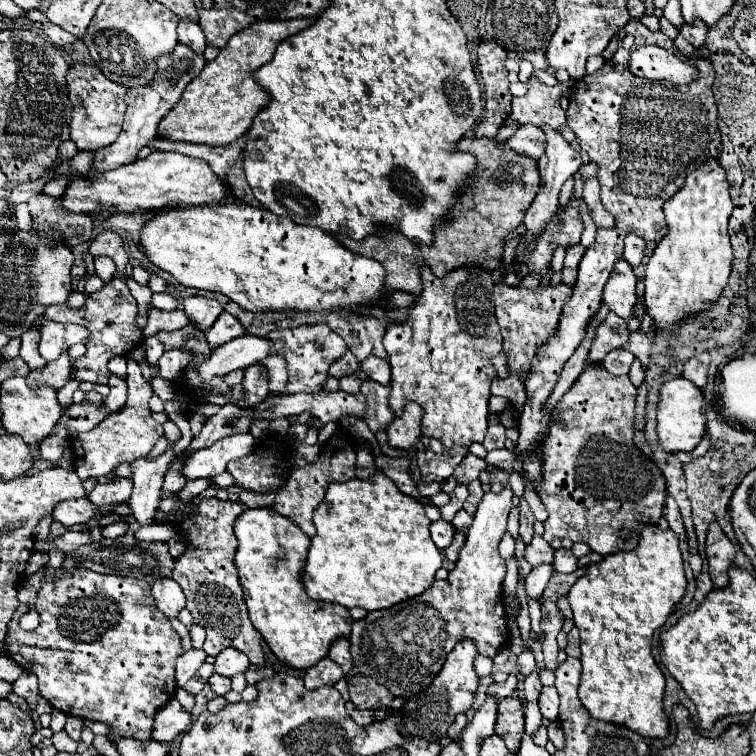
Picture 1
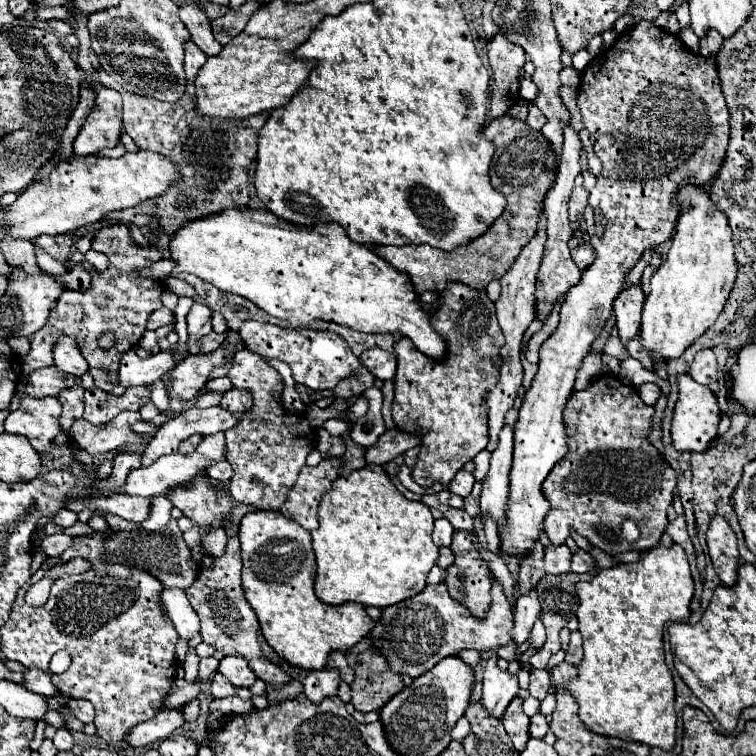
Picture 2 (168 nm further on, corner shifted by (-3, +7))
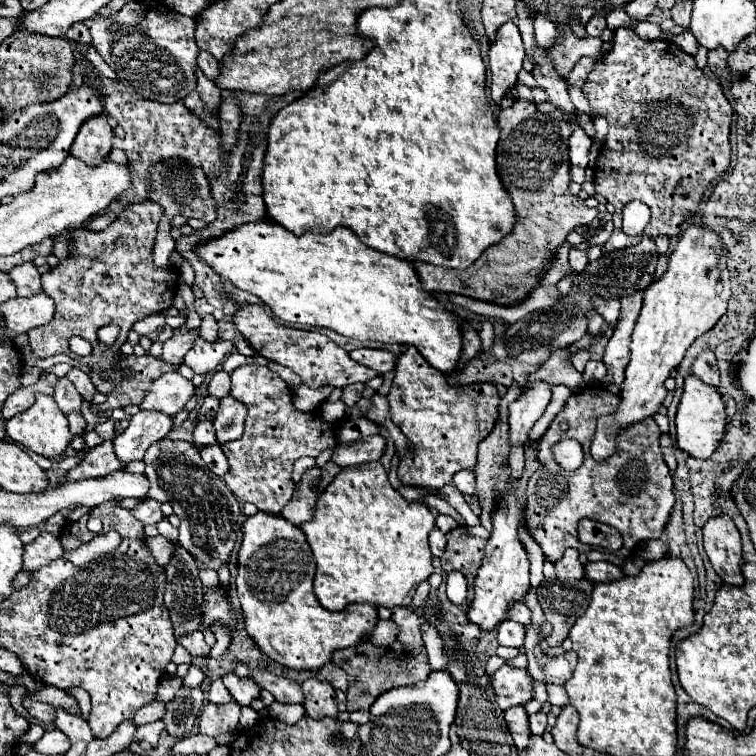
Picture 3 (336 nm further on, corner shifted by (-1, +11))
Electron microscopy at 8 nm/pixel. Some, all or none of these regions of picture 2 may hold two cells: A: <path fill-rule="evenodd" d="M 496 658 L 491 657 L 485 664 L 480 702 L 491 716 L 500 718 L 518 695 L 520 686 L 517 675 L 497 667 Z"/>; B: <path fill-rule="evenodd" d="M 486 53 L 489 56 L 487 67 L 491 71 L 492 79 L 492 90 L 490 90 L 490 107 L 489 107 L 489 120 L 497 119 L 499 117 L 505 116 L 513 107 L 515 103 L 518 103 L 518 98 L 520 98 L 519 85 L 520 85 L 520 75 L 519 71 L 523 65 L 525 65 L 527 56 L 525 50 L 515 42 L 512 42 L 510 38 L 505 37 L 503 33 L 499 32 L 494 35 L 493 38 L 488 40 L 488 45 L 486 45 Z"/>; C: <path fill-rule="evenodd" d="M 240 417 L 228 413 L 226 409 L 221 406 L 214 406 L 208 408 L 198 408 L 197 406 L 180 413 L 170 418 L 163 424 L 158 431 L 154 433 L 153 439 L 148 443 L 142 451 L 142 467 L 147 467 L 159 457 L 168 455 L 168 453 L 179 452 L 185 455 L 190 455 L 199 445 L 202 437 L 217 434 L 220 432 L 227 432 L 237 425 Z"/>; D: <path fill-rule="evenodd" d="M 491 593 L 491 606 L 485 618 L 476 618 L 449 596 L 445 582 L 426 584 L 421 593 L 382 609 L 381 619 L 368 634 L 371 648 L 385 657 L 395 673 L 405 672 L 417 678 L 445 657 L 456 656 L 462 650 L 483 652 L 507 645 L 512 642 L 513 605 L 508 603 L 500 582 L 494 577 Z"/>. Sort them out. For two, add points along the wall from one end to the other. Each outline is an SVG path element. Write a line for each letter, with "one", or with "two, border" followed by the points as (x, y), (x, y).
A: one
B: one
C: two, border (201, 438), (197, 434), (191, 434), (178, 445), (178, 451)
D: one

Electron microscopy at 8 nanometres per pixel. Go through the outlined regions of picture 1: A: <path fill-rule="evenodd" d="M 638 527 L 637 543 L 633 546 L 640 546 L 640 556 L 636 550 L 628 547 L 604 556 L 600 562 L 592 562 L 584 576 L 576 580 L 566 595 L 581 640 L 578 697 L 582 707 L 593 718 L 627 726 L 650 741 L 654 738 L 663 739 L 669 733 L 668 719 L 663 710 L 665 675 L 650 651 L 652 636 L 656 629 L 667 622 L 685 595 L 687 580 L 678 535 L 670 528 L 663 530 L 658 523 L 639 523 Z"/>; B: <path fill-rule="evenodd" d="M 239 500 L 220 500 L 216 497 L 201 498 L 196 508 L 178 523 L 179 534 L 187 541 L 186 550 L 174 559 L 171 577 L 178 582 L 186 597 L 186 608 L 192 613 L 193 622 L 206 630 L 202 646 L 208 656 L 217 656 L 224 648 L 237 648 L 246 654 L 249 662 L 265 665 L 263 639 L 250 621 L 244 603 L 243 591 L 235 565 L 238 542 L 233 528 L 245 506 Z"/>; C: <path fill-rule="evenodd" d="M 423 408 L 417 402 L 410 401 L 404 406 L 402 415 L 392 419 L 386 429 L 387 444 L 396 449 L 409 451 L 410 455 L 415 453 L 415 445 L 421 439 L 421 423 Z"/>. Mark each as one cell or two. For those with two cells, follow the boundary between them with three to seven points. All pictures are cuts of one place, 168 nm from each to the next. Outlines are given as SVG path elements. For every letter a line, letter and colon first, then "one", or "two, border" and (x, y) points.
A: one
B: one
C: one

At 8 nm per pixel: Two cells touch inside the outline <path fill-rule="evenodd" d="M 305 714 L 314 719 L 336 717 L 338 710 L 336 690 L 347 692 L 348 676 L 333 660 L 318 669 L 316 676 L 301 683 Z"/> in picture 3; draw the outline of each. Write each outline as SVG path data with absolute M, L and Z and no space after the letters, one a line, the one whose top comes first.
M333 660L328 661L328 663L325 663L323 667L318 669L316 677L318 677L320 681L329 681L329 684L331 684L335 690L347 692L347 673L343 670L343 668L341 668L340 665L336 665Z
M309 677L301 683L304 696L305 714L314 719L322 717L336 717L338 710L335 688L329 681L320 681L318 677Z

